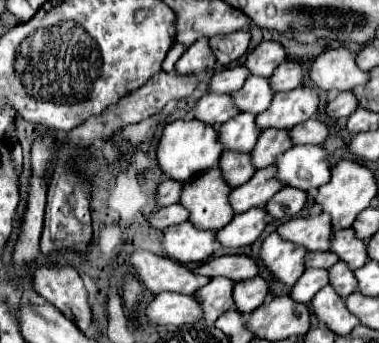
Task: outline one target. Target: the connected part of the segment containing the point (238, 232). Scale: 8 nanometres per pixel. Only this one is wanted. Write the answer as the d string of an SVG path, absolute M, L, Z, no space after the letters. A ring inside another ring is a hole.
M251 209L245 213L239 213L227 223L223 229L215 233L215 239L229 249L239 249L245 245L251 245L261 231L265 229L265 209Z

